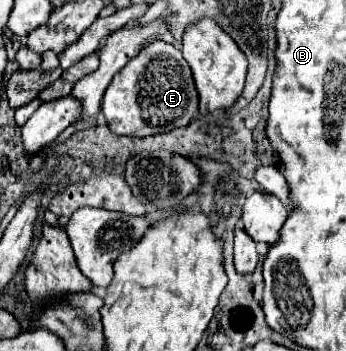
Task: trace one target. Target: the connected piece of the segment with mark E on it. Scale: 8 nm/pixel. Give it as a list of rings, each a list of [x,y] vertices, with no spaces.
[[[154,41],[142,49],[110,81],[102,99],[102,113],[110,131],[126,137],[148,137],[188,125],[198,113],[198,91],[180,49],[164,41]]]

